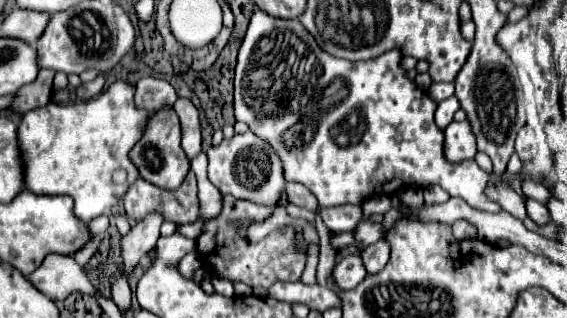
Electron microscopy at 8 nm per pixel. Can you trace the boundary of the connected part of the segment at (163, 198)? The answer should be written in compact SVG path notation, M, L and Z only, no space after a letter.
M188 171L184 183L174 189L160 189L142 177L138 177L124 195L126 215L132 219L142 219L144 215L158 211L166 221L190 223L198 217L198 197L196 197L196 177L194 171Z

